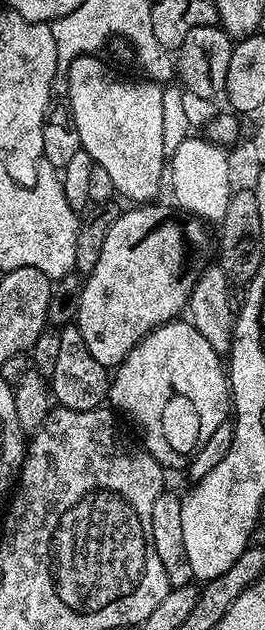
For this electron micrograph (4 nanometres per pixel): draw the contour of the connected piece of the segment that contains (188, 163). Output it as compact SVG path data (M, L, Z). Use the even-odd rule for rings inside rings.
M192 134L176 149L170 152L170 180L172 176L172 196L180 208L188 211L189 217L201 222L218 222L226 214L226 206L234 191L232 168L228 165L228 156L223 147L212 143L200 134Z

